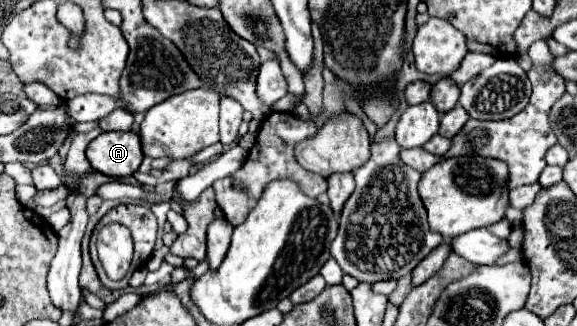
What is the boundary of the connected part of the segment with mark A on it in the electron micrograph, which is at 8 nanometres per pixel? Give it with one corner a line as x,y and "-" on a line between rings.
132,131
98,135
94,141
90,141
86,157
94,171
108,177
128,177
140,167
144,159
140,137

